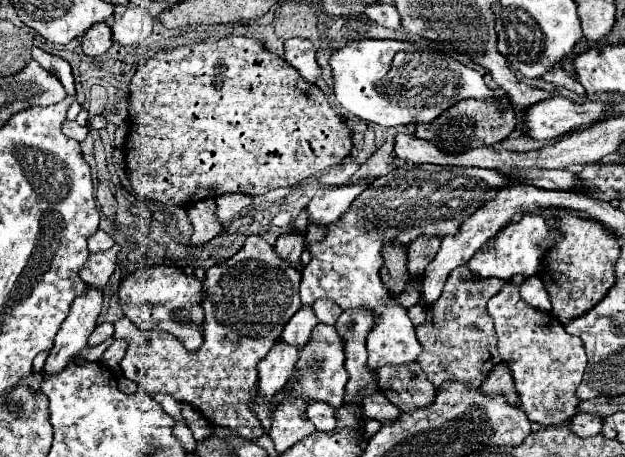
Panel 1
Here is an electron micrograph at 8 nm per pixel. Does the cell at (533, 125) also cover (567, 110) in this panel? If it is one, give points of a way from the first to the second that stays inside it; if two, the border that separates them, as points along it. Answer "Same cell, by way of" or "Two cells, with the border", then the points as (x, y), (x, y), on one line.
Same cell, by way of (545, 116)

